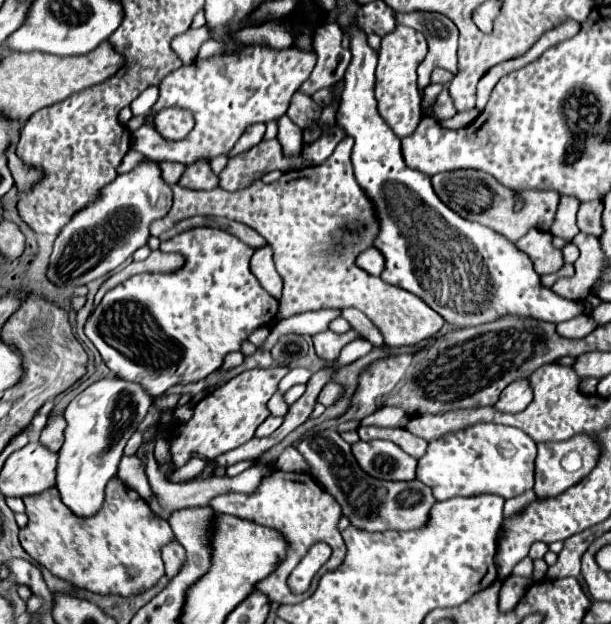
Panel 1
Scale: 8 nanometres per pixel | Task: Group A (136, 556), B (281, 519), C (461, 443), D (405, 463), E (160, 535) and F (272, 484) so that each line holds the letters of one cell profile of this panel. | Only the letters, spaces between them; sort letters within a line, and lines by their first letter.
A E
B F
C
D

